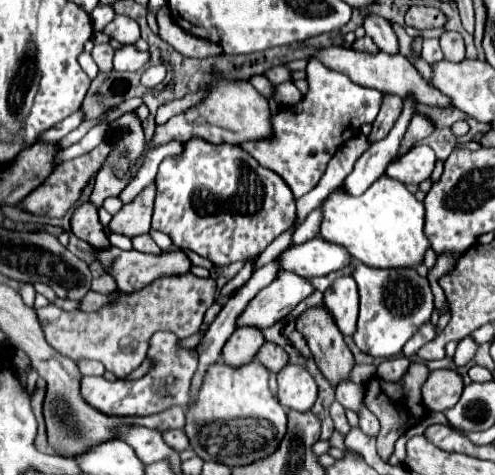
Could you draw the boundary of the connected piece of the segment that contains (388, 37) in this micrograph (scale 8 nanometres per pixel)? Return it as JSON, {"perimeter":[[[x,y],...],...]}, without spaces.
{"perimeter":[[[367,16],[363,28],[367,30],[367,36],[371,36],[373,42],[379,46],[381,52],[387,52],[391,56],[399,54],[397,34],[393,32],[393,28],[387,20],[383,20],[381,16]]]}

